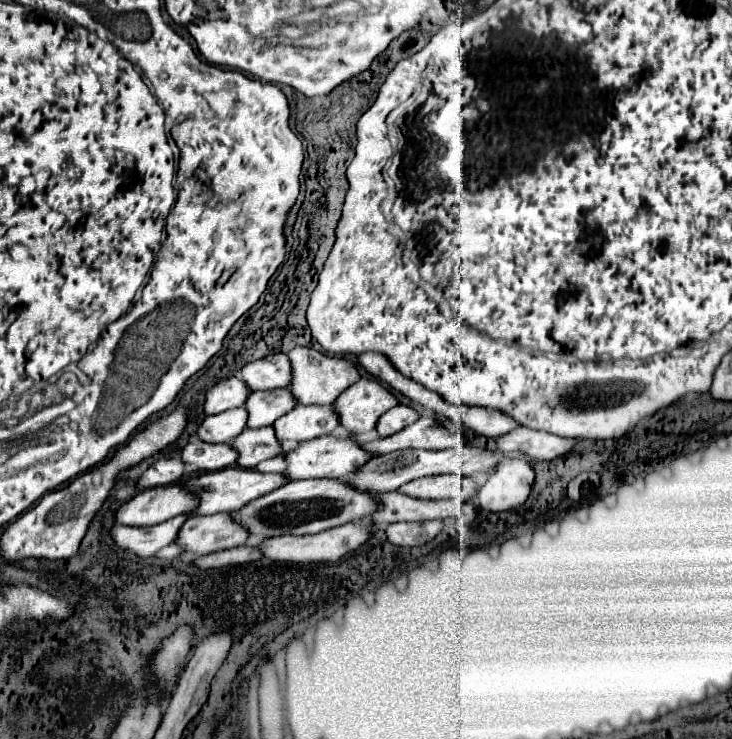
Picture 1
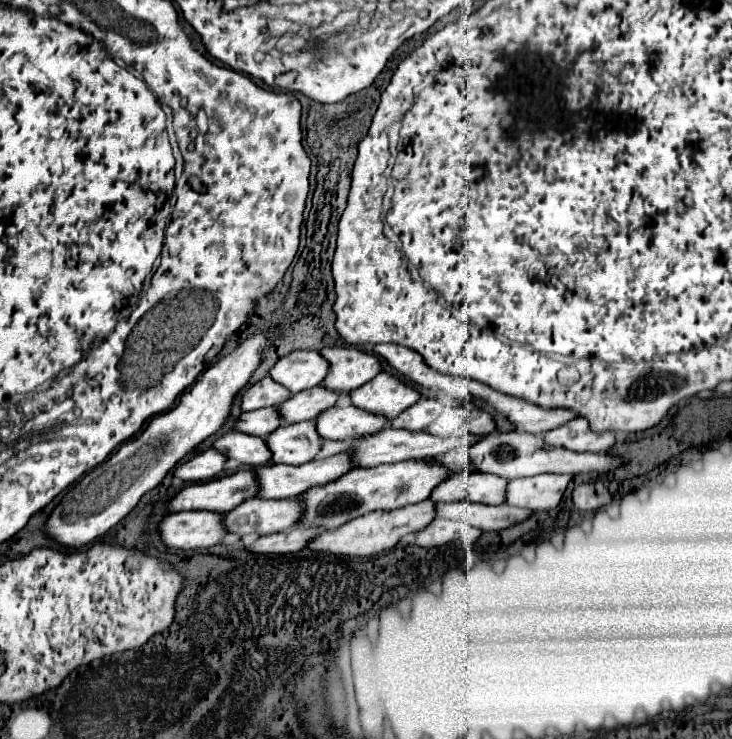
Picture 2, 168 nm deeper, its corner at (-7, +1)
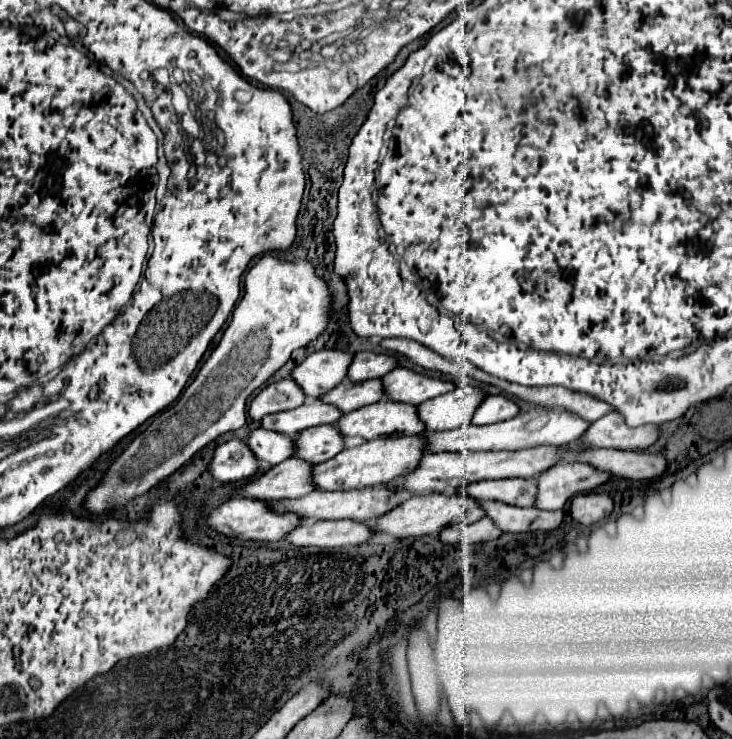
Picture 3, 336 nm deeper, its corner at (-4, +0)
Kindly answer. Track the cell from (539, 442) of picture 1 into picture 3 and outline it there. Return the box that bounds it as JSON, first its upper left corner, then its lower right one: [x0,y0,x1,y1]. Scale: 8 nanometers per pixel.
[581,412,659,450]

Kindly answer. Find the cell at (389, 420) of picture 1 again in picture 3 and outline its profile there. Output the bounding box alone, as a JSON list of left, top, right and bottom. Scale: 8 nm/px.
[419,386,487,430]

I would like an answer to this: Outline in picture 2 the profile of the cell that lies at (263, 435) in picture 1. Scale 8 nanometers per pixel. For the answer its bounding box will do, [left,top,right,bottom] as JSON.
[266,421,320,465]

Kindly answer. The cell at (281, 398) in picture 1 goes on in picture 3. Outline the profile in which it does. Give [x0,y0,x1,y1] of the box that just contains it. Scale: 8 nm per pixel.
[321,380,383,412]

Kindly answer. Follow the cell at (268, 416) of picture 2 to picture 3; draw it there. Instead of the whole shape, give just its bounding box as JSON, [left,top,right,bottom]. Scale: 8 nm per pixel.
[261,396,343,438]

